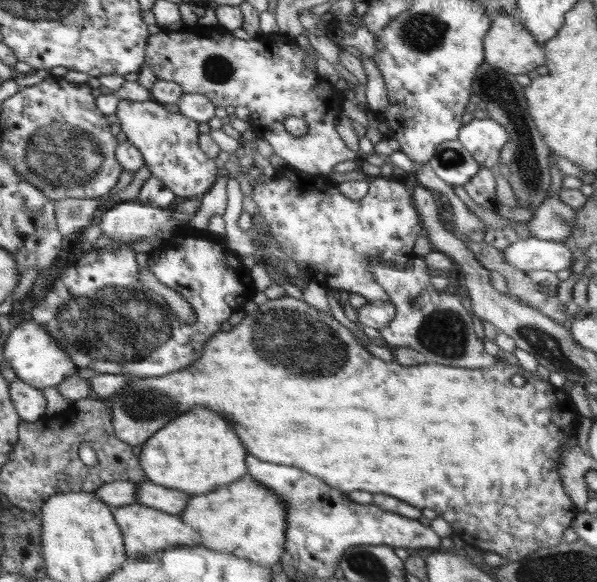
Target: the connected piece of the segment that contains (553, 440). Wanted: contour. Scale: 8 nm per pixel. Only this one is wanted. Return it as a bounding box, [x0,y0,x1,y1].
[108,295,581,562]

